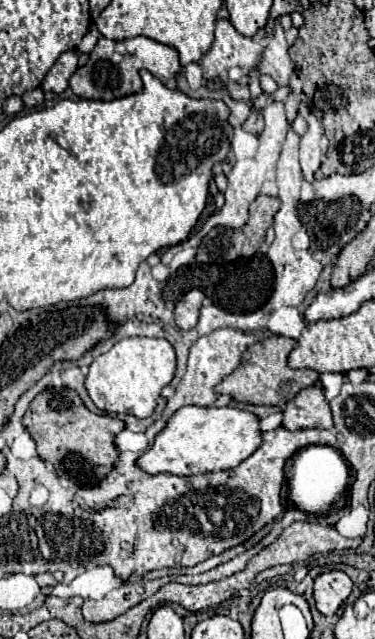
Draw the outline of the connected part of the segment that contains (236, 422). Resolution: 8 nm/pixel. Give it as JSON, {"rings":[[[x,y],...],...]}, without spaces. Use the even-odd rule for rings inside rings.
{"rings":[[[186,406],[180,408],[156,434],[152,448],[148,448],[138,458],[138,468],[146,474],[174,474],[174,476],[194,476],[218,470],[236,468],[242,460],[256,452],[260,446],[258,418],[246,410],[224,406],[224,408],[200,408]]]}

